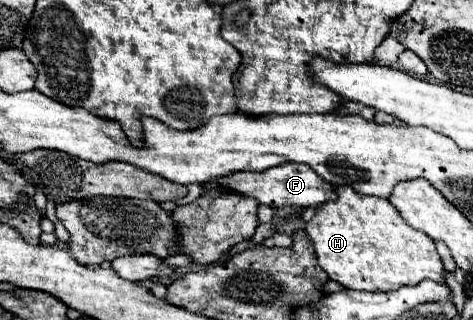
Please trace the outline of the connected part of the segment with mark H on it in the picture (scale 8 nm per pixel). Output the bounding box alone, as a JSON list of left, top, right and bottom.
[306,186,444,292]

